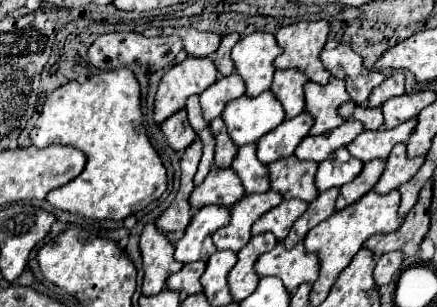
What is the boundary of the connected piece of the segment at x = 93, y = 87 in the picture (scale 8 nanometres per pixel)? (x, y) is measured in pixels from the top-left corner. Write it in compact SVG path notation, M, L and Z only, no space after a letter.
M130 68L98 72L82 84L68 82L56 88L44 102L44 110L30 138L38 148L68 144L88 156L84 172L74 182L46 196L54 208L96 220L124 220L160 198L168 186L162 158L144 130L140 84Z

